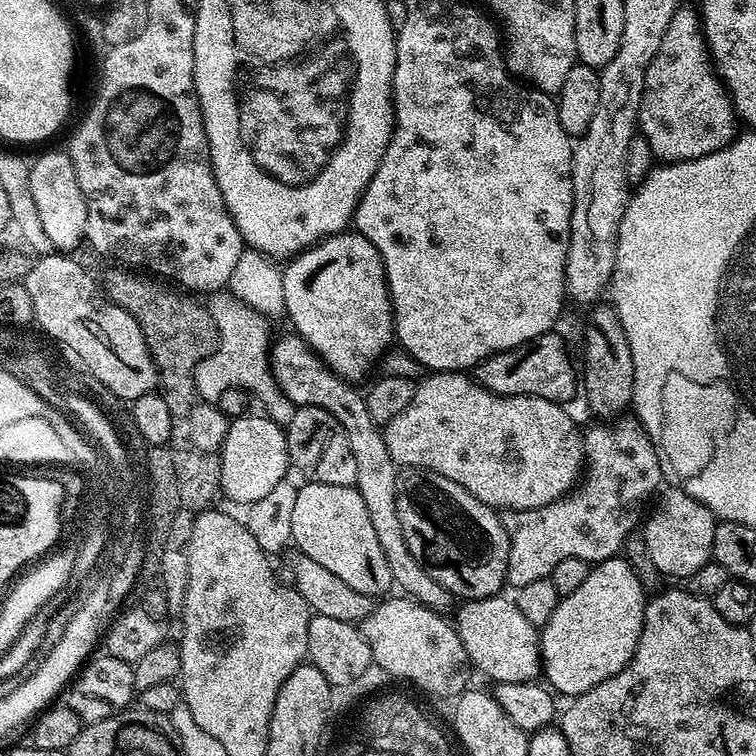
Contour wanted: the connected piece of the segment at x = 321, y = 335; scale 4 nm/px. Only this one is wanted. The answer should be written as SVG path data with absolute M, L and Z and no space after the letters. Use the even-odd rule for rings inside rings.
M345 230L335 236L299 252L282 268L285 290L284 312L292 319L291 327L297 336L316 351L324 364L336 376L349 382L360 382L372 367L381 363L382 357L394 344L396 320L392 317L392 299L388 293L388 279L384 263L365 236L355 230Z

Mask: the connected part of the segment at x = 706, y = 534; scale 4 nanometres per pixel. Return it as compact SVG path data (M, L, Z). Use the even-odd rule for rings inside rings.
M668 488L653 503L653 510L647 513L642 526L642 535L650 560L654 562L659 573L668 578L686 580L699 567L711 561L714 530L717 521L704 504L690 498L684 491ZM644 528L644 529L643 529Z

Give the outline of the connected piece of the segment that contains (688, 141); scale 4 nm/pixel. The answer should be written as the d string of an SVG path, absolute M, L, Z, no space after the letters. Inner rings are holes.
M681 6L670 18L670 26L662 34L662 46L658 46L658 54L654 54L646 70L639 135L644 137L657 161L697 160L731 144L738 135L736 124L738 117L732 98L708 55L697 9Z

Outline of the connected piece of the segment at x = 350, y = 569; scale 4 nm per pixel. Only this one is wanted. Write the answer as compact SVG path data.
M307 482L297 490L290 526L291 543L296 544L299 551L314 558L314 562L326 566L326 570L330 570L334 578L358 590L358 594L384 598L393 591L390 566L386 566L386 557L382 554L382 546L378 546L378 537L374 535L370 514L356 487Z

